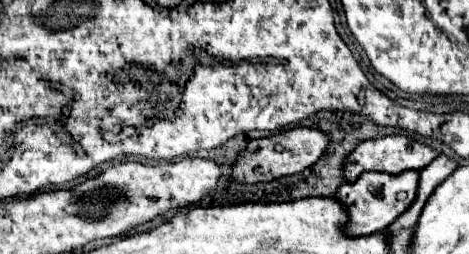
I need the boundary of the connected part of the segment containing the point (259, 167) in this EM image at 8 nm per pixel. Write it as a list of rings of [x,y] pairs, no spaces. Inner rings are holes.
[[[296,127],[272,137],[262,137],[262,139],[252,139],[246,147],[246,151],[238,157],[234,163],[232,179],[238,183],[262,183],[262,181],[272,181],[284,175],[294,175],[300,173],[308,167],[312,167],[326,151],[330,143],[330,135],[320,131],[320,129],[310,129],[310,127]]]

